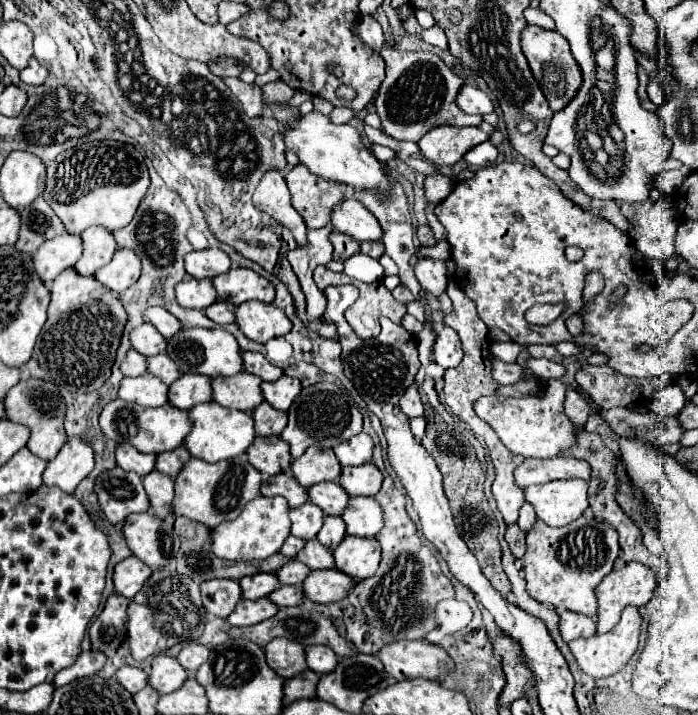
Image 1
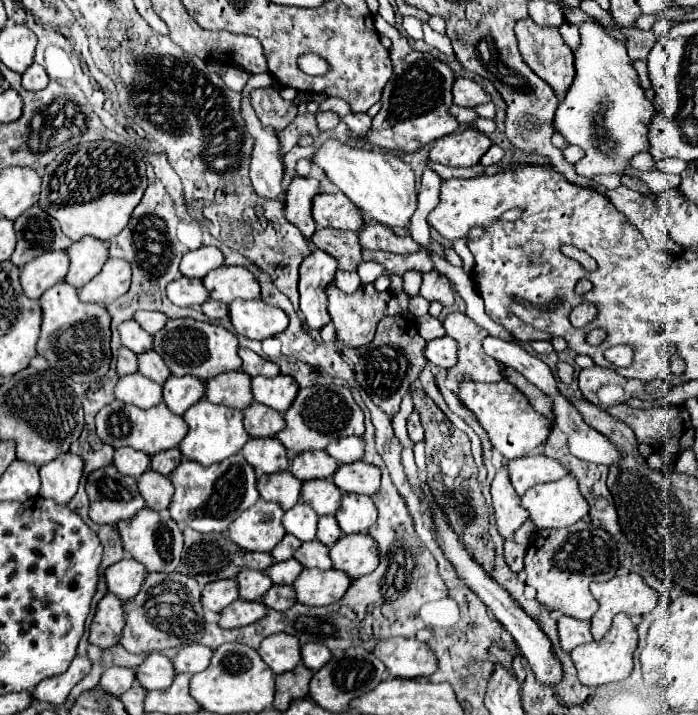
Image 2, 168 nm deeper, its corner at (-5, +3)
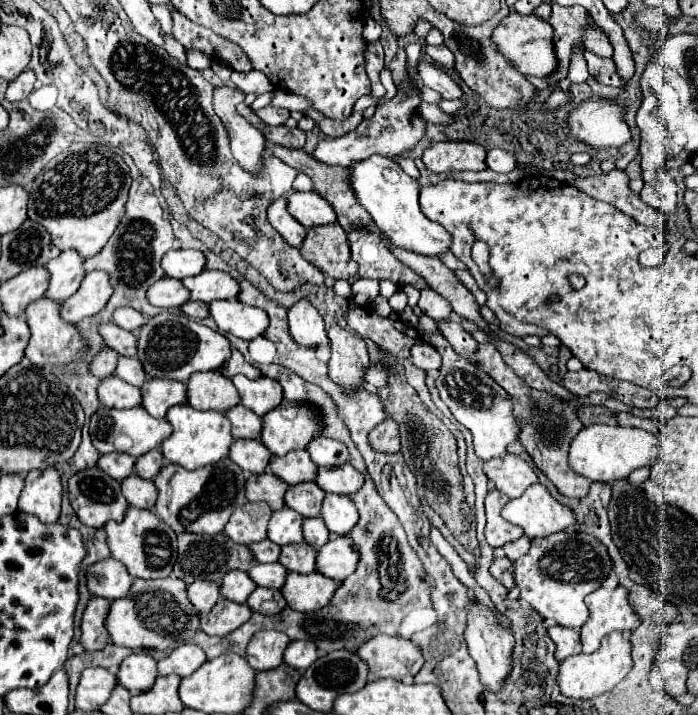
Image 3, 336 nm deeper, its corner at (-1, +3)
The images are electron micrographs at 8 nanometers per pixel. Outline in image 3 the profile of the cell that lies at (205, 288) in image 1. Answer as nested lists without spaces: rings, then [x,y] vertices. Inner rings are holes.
[[[162,277],[146,291],[146,299],[154,307],[170,309],[170,307],[180,307],[188,299],[188,291],[184,291],[178,279]]]

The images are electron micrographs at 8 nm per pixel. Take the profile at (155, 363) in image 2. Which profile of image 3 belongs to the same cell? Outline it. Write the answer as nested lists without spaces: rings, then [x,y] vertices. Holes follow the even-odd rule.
[[[120,357],[114,375],[124,379],[130,385],[136,385],[136,387],[140,387],[146,379],[146,375],[142,371],[142,365],[140,365],[140,361],[136,361],[136,357]]]

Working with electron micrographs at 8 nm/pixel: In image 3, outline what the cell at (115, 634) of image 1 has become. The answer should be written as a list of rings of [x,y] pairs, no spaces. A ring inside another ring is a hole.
[[[92,597],[86,603],[84,615],[82,615],[82,637],[80,643],[86,651],[100,651],[106,643],[110,643],[108,631],[104,629],[104,617],[108,615],[108,599],[104,597]]]

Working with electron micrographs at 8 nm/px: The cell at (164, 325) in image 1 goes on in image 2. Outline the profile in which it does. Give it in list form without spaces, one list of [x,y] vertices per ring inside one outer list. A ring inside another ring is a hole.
[[[136,311],[134,321],[138,321],[148,333],[156,333],[166,325],[168,315],[160,313],[160,311]]]

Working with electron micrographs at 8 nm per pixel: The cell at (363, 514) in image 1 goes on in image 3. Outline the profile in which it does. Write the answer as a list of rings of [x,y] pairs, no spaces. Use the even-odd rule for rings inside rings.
[[[326,495],[322,501],[320,519],[326,523],[330,533],[346,535],[352,525],[356,525],[356,507],[352,505],[352,499],[348,495]]]

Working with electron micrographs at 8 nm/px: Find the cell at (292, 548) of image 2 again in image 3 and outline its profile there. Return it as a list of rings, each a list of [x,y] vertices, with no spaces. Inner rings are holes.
[[[268,539],[252,543],[252,545],[248,545],[248,549],[252,551],[252,555],[258,563],[274,563],[274,561],[278,561],[278,555],[280,555],[280,545],[272,543]]]

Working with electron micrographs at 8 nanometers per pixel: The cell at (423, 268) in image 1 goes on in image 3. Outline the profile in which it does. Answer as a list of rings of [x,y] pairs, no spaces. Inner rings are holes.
[[[424,289],[422,291],[418,307],[422,309],[424,315],[432,317],[434,321],[446,321],[452,313],[452,307],[448,305],[448,301],[444,301],[434,289]]]

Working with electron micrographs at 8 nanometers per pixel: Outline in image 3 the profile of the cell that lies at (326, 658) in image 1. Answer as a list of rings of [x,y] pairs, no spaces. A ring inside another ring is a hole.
[[[290,641],[284,651],[284,663],[298,671],[304,671],[316,659],[316,645],[312,645],[312,641]]]

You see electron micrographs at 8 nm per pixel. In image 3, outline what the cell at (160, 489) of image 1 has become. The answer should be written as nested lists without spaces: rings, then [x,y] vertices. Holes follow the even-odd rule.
[[[136,473],[128,475],[126,479],[120,481],[122,485],[122,495],[126,497],[130,507],[136,509],[148,509],[154,511],[154,503],[156,503],[156,487],[152,481],[138,477]]]

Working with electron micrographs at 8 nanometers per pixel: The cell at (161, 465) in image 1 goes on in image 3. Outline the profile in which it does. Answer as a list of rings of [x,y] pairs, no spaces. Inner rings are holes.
[[[152,449],[136,459],[134,471],[136,471],[136,475],[140,475],[144,479],[154,479],[162,465],[164,465],[164,457],[162,457],[160,449]]]

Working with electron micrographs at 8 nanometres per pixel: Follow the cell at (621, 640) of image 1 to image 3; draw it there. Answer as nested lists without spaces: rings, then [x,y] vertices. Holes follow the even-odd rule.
[[[610,633],[604,637],[600,649],[592,655],[572,655],[566,661],[560,663],[558,671],[558,687],[560,693],[572,699],[594,699],[608,691],[612,691],[632,669],[632,657],[630,657],[630,643],[624,639],[622,633]]]

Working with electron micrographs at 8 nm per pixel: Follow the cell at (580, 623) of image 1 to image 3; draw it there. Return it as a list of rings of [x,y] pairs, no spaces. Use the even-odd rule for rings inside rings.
[[[554,625],[548,629],[550,639],[556,643],[556,661],[564,661],[570,655],[578,655],[582,651],[580,645],[580,633],[576,629],[566,629],[560,625]]]

